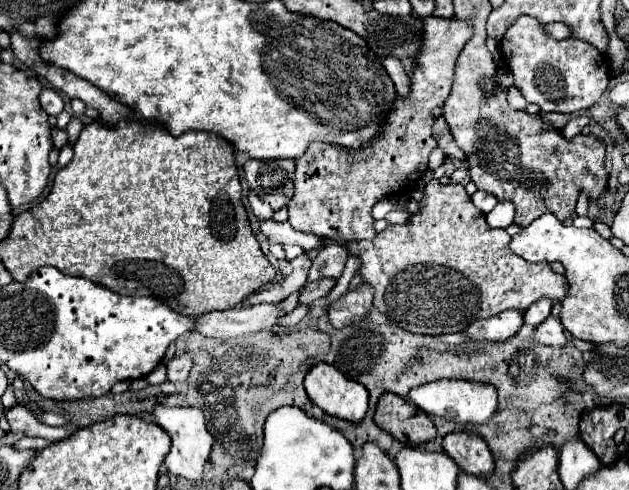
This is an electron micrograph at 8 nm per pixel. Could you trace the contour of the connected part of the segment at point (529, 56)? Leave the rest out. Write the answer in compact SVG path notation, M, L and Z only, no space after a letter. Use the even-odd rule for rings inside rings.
M520 16L502 38L502 56L514 72L514 86L528 102L534 102L542 112L572 114L590 108L608 88L610 64L606 56L592 44L576 38L556 40L544 32L544 24L532 16Z

